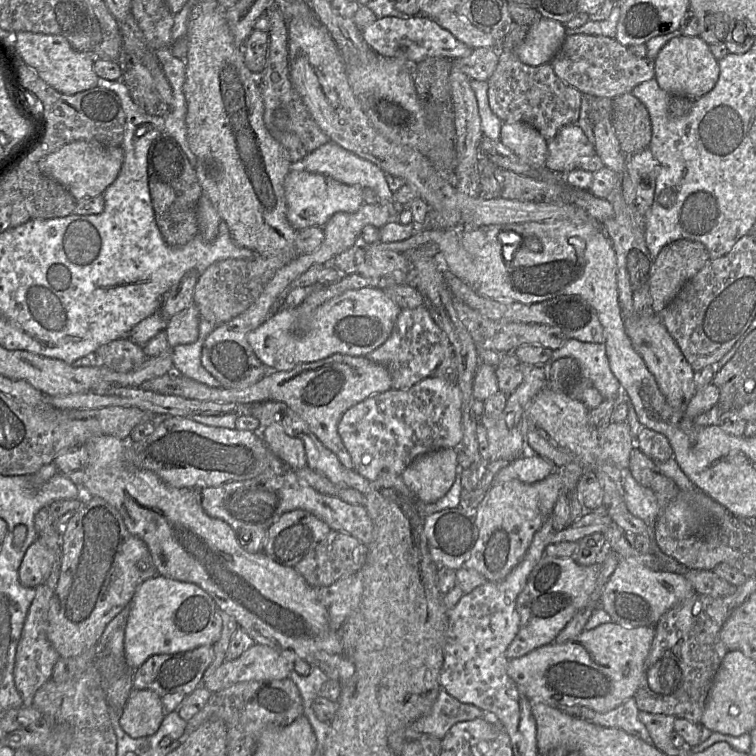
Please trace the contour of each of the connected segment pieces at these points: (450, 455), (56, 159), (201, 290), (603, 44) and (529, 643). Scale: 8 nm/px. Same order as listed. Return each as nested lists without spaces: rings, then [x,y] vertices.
[[[456,448],[438,449],[414,460],[401,474],[406,486],[424,502],[441,499],[455,482],[458,469]]]
[[[78,140],[62,146],[38,162],[40,171],[61,184],[80,201],[102,195],[104,190],[117,178],[124,159],[121,146],[106,146],[96,142]]]
[[[256,255],[248,259],[225,259],[209,266],[199,277],[194,289],[193,304],[203,318],[216,327],[247,310],[273,279],[284,261],[276,256]]]
[[[568,35],[550,64],[560,79],[582,93],[610,99],[655,78],[655,59],[638,58],[616,38],[601,35]]]
[[[542,556],[517,599],[520,623],[515,638],[506,650],[509,660],[554,642],[559,632],[588,603],[596,587],[600,565],[601,559],[585,566],[578,564],[573,557]]]

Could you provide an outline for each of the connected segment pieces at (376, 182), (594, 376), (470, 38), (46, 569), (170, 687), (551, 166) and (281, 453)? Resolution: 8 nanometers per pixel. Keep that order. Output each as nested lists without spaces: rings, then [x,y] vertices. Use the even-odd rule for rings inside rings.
[[[331,141],[308,153],[299,165],[293,166],[328,176],[346,185],[372,189],[379,196],[380,204],[392,203],[393,192],[387,183],[386,173],[376,164]]]
[[[567,339],[561,347],[553,350],[550,362],[565,357],[571,357],[578,362],[581,377],[590,380],[604,399],[626,398],[619,381],[610,369],[604,343]]]
[[[444,12],[436,18],[437,23],[451,32],[459,41],[472,49],[485,47],[499,51],[503,40],[497,41],[462,18],[457,12]]]
[[[38,538],[25,552],[19,567],[19,580],[25,587],[35,588],[50,576],[55,563],[59,563],[60,550],[50,548]]]
[[[203,645],[175,654],[157,654],[149,657],[139,668],[133,670],[133,688],[149,689],[160,697],[166,694],[189,694],[202,685],[204,672],[213,660],[213,646]]]
[[[566,125],[548,141],[546,168],[559,174],[579,168],[587,158],[595,155],[595,146],[577,125]]]
[[[278,425],[261,428],[258,432],[270,451],[293,470],[307,467],[303,442],[288,436]]]

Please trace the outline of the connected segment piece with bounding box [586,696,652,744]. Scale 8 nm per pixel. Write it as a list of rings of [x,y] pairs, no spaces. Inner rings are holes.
[[[633,696],[611,711],[604,713],[590,712],[586,719],[599,726],[622,729],[652,744],[646,726],[639,719],[639,712],[635,696]]]

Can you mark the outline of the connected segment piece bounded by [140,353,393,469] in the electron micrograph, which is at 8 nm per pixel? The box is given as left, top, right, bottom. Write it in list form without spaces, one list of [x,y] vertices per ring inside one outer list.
[[[339,353],[316,362],[298,365],[290,371],[270,371],[257,383],[242,389],[209,387],[176,371],[147,380],[140,387],[145,391],[194,400],[236,404],[283,402],[307,423],[311,432],[338,457],[345,469],[354,469],[354,464],[338,433],[343,414],[367,398],[393,389],[390,373],[384,366],[371,361],[367,356]]]

